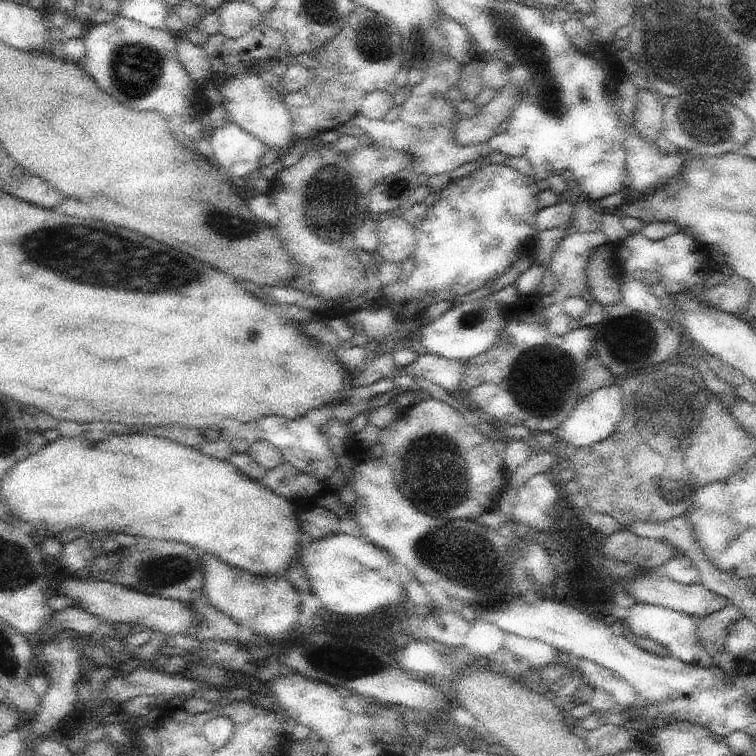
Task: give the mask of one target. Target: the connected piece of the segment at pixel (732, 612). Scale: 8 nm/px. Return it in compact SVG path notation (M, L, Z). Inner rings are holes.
M727 604L723 610L719 612L713 612L709 616L705 616L701 622L699 622L699 638L701 638L701 644L705 648L705 652L713 658L717 654L721 654L725 650L725 642L727 642L727 636L729 636L729 630L731 626L743 616L743 612L733 606L733 604Z

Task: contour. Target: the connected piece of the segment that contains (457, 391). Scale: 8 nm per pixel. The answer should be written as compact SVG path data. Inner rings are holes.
M353 346L353 348L349 348L349 350L335 350L335 356L337 356L337 360L339 360L339 362L351 372L351 384L353 384L353 388L357 388L357 386L365 386L365 384L371 384L371 382L375 382L375 380L379 380L379 378L395 378L397 374L403 372L403 374L409 374L409 376L413 376L413 378L423 376L423 378L435 382L437 386L445 388L445 392L451 394L451 396L455 398L455 402L461 402L465 408L473 406L467 388L463 388L465 360L447 360L445 356L437 356L437 354L421 352L419 358L417 358L413 364L409 364L409 366L405 366L405 368L395 368L393 352L381 354L381 356L373 358L373 360L367 364L367 352L365 352L363 346Z

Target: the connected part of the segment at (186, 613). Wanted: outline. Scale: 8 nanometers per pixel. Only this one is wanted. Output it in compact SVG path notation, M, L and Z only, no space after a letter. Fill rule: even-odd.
M79 574L63 576L59 580L59 592L75 598L77 606L87 610L93 616L99 616L101 620L107 620L111 624L141 624L147 630L163 632L163 634L185 634L185 636L197 636L199 634L199 616L193 610L193 606L183 604L181 600L161 598L161 596L147 596L137 590L117 586L113 582L95 582L95 580L81 580ZM75 576L75 578L73 578Z

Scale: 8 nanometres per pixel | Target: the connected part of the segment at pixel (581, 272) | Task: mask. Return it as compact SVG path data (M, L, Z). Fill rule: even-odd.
M571 232L569 236L565 236L565 238L559 242L559 246L557 246L557 250L555 250L555 254L553 254L551 262L549 262L551 266L549 266L549 270L547 270L547 274L555 276L555 290L553 290L555 302L545 310L545 326L549 328L549 332L551 332L553 336L565 336L565 334L569 334L569 332L573 332L573 330L577 330L577 328L583 328L583 326L593 328L593 326L597 326L597 324L603 320L603 316L605 316L603 306L591 296L591 290L589 290L589 286L587 286L587 272L585 272L585 270L587 270L587 264L589 264L589 256L591 256L599 246L603 246L603 244L607 244L607 236L605 236L603 232ZM569 296L579 296L581 300L585 300L585 302L589 304L589 312L587 312L585 318L573 320L573 318L569 318L567 314L563 314L561 304L563 304L563 300L569 298Z

